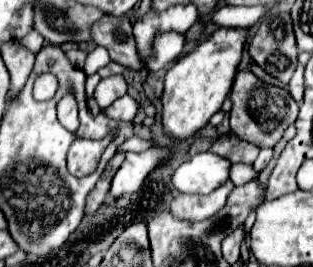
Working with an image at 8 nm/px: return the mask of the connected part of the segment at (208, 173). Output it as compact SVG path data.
M213 152L195 154L171 176L173 186L183 194L209 194L229 178L231 162Z

